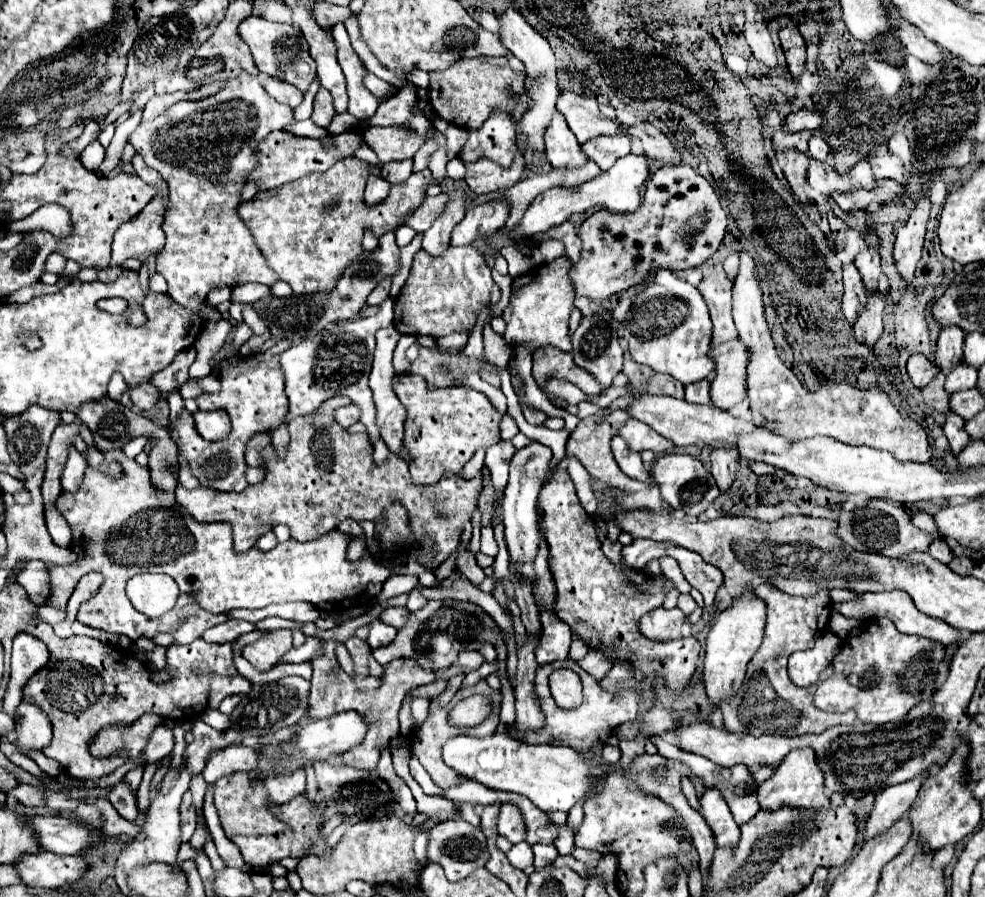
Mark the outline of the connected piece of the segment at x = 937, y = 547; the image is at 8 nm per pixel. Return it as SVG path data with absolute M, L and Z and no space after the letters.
M939 538L935 540L931 546L929 546L929 554L935 558L935 560L941 560L943 564L949 564L951 562L951 550L949 546L945 546L945 542Z

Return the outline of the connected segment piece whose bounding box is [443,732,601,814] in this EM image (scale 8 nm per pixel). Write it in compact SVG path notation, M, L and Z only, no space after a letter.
M459 734L443 746L443 762L457 774L477 780L487 788L523 794L543 812L569 812L571 806L589 790L589 776L601 774L601 750L595 750L593 760L585 760L569 746L523 744L507 734L491 734L485 738Z

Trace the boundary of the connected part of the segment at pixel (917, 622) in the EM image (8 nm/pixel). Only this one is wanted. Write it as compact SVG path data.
M893 590L893 592L883 592L883 594L861 594L859 600L851 600L851 602L841 602L841 604L835 604L835 610L841 612L845 618L879 618L879 616L887 616L889 620L893 620L893 624L897 626L899 632L903 634L919 634L919 636L925 636L925 638L931 638L931 640L939 640L943 642L945 646L949 644L959 644L961 638L959 638L959 630L955 630L953 626L949 626L947 622L943 620L937 620L937 618L931 618L931 616L925 616L921 614L921 610L917 610L917 606L913 606L909 594L905 594L903 590Z

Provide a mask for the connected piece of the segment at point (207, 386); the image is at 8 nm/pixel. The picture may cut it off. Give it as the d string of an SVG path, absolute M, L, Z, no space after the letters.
M211 373L199 380L199 386L201 386L204 392L216 393L220 390L219 376L217 373Z

